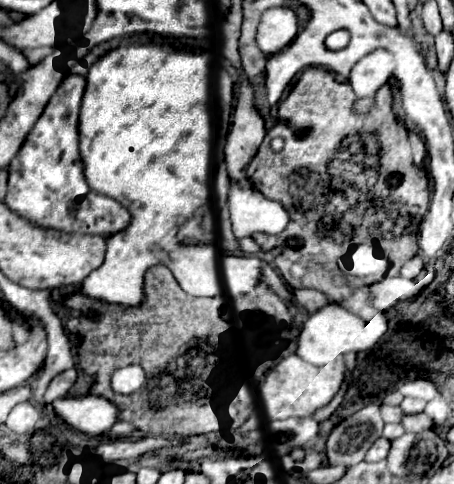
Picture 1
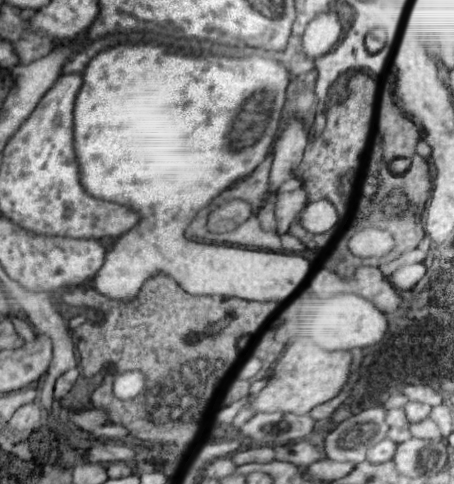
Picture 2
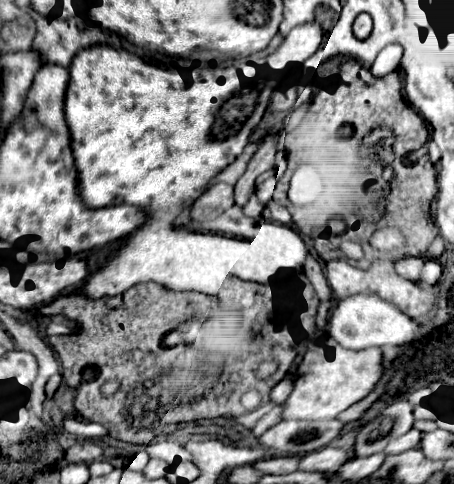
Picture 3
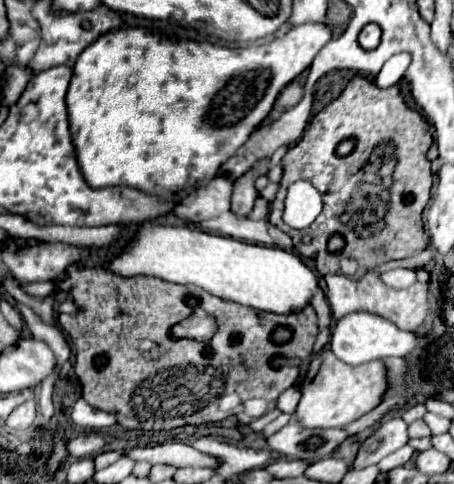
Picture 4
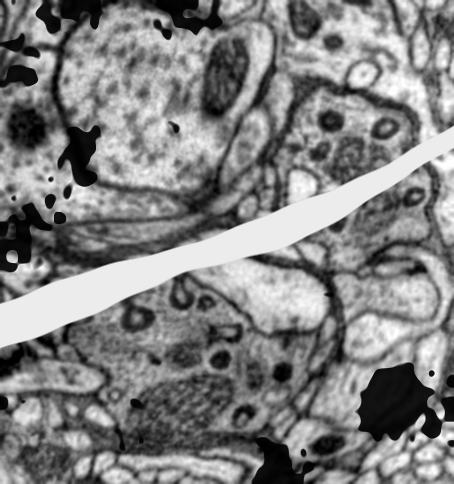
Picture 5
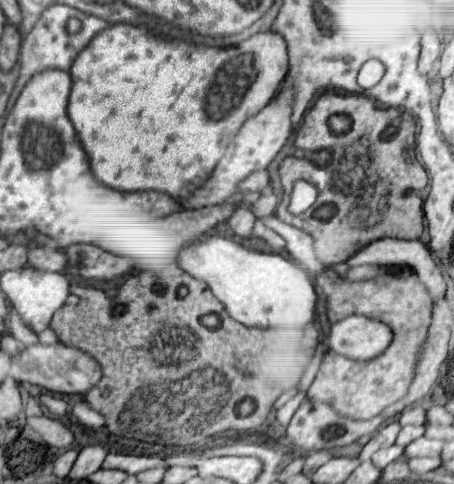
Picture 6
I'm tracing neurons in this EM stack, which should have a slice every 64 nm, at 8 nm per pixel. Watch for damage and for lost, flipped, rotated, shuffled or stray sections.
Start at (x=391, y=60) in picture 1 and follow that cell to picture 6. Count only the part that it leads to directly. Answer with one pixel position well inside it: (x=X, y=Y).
(x=371, y=75)

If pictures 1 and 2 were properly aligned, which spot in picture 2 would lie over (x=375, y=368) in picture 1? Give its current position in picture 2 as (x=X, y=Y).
(x=373, y=366)

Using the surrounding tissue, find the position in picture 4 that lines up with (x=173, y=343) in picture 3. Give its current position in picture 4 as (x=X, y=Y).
(x=181, y=336)

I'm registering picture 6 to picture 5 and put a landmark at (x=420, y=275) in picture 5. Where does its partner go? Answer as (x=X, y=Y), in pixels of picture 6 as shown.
(x=411, y=277)

